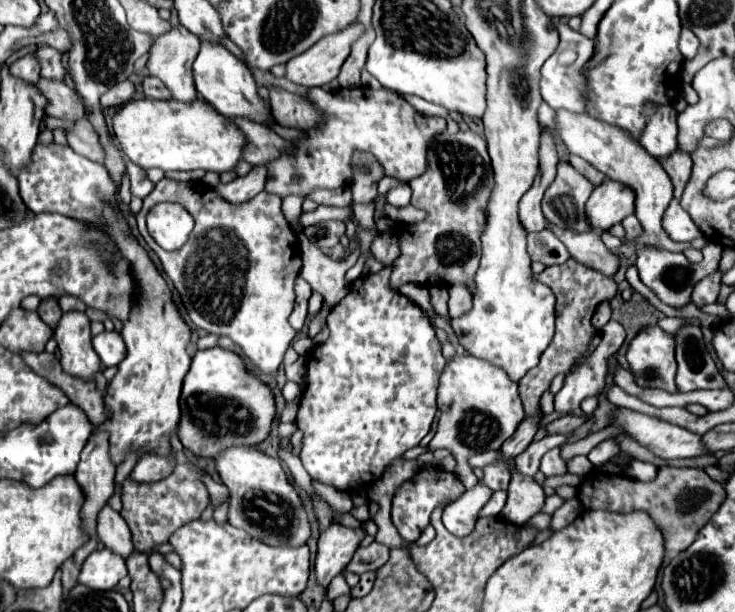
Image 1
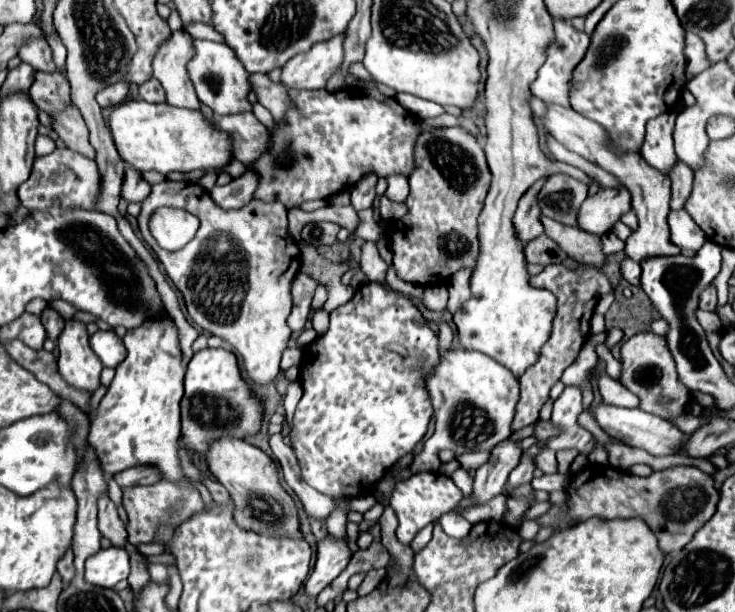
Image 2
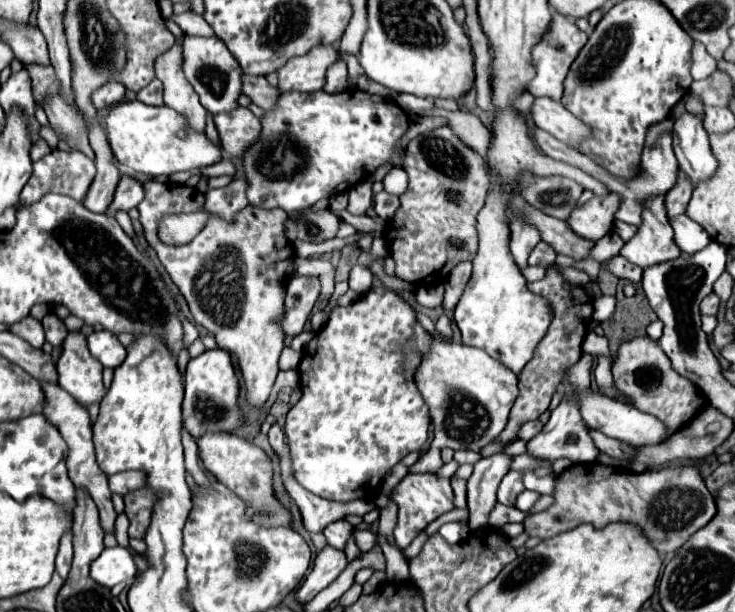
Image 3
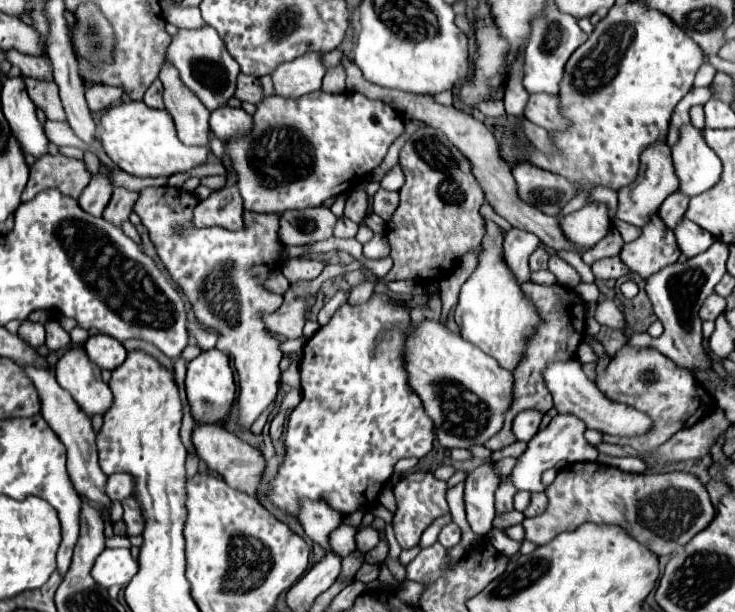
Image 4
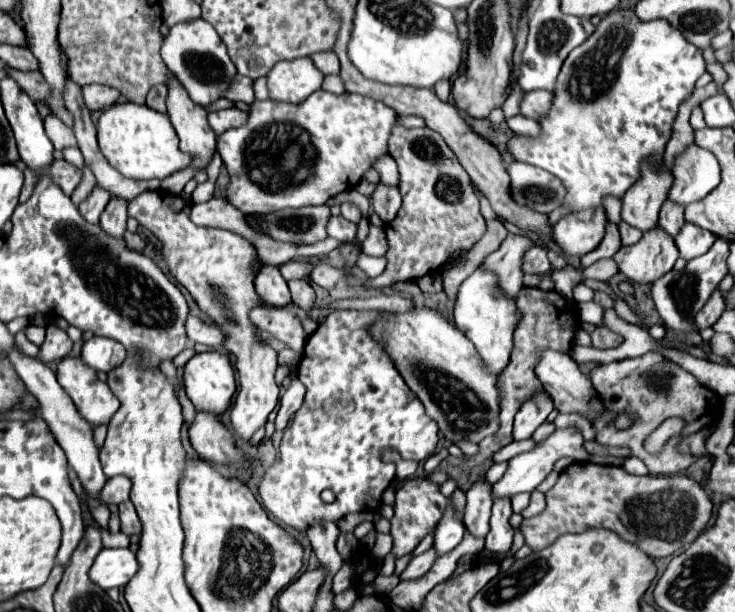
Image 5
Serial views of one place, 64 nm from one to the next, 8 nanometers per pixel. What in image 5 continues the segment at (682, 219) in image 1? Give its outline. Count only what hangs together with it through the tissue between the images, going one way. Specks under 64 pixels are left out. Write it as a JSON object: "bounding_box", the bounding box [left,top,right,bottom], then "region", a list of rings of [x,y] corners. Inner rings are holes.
{"bounding_box":[676,222,716,260],"region":[[[690,222],[684,224],[684,228],[680,228],[680,232],[676,234],[676,246],[680,250],[680,256],[684,260],[692,260],[696,256],[702,256],[704,252],[710,250],[710,246],[714,244],[716,236],[704,228],[698,228]]]}

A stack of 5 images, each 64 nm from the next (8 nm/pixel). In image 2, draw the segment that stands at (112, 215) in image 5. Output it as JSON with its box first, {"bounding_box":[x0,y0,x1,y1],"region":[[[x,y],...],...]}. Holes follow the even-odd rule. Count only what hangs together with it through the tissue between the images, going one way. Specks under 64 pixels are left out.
{"bounding_box":[122,168,150,202],"region":[[[128,168],[126,170],[126,178],[124,178],[124,186],[122,186],[122,196],[128,202],[142,202],[148,194],[150,194],[150,184],[142,178],[140,172]]]}

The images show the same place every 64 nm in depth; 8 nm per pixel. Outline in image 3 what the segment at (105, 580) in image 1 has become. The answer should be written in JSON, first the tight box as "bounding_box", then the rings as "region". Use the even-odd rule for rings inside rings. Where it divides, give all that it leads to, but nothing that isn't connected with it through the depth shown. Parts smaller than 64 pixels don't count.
{"bounding_box":[90,546,136,588],"region":[[[122,546],[102,550],[102,554],[90,564],[90,578],[108,588],[116,586],[118,582],[130,584],[134,574],[136,574],[136,564],[132,552]]]}

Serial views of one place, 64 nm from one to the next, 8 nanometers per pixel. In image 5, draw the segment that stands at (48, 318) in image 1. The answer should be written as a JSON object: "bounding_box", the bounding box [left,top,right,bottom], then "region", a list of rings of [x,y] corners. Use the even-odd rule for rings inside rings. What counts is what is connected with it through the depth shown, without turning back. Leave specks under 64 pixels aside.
{"bounding_box":[40,324,72,362],"region":[[[56,324],[46,326],[46,340],[40,346],[40,360],[42,362],[58,362],[60,358],[68,356],[72,350],[72,340],[64,330],[60,330]]]}

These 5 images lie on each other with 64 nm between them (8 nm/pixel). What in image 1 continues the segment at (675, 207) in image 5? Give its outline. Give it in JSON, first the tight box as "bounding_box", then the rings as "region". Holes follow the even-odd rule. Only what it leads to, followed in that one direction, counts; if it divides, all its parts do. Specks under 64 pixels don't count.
{"bounding_box":[660,148,692,200],"region":[[[676,148],[676,152],[672,152],[672,156],[668,156],[668,160],[660,160],[660,164],[668,172],[668,176],[674,184],[674,198],[680,200],[682,190],[688,184],[688,178],[692,172],[692,158],[686,152],[680,152],[680,148]]]}

